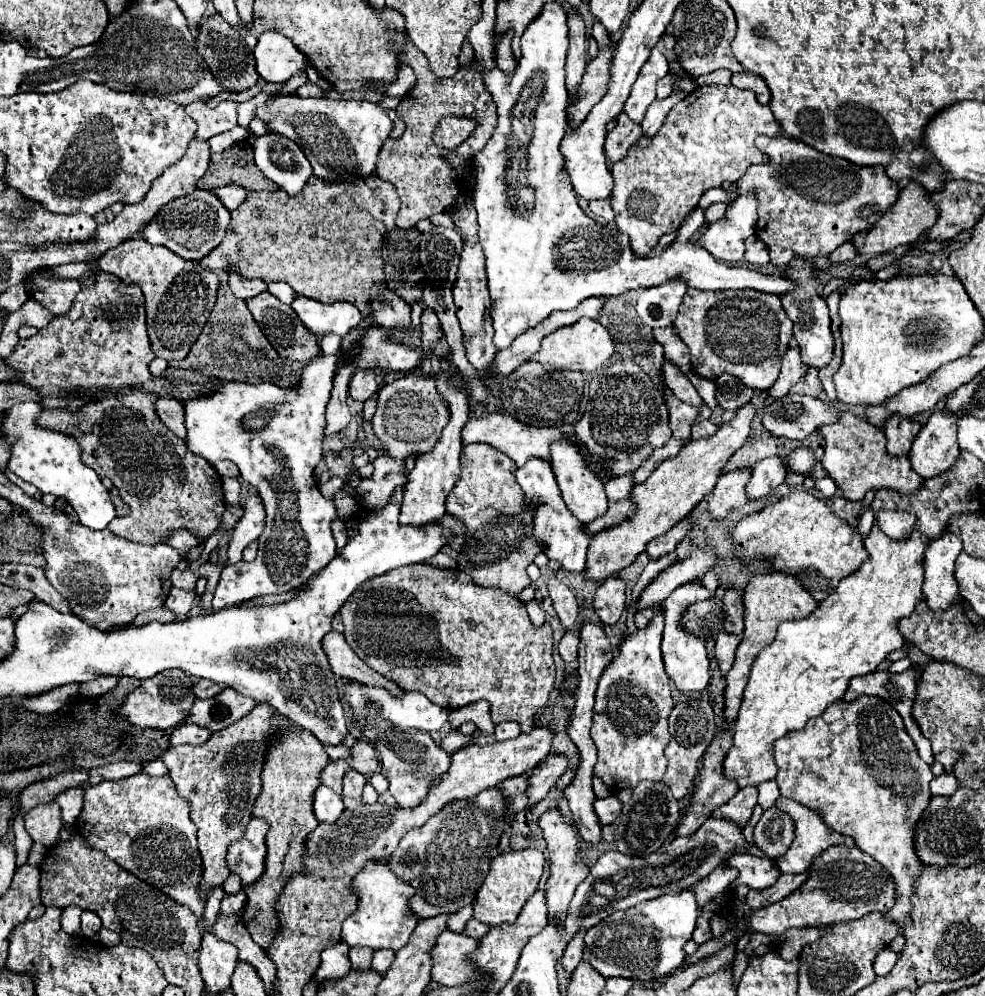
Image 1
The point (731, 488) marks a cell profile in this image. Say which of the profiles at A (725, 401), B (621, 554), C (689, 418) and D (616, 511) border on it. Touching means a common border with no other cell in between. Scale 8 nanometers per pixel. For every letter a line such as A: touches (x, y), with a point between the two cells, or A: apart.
A: apart
B: touches (714, 486)
C: apart
D: apart

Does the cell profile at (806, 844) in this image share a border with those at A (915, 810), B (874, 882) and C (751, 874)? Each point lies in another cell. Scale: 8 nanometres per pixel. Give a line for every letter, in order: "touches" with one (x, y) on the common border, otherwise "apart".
A: touches (820, 818)
B: touches (827, 848)
C: touches (778, 866)

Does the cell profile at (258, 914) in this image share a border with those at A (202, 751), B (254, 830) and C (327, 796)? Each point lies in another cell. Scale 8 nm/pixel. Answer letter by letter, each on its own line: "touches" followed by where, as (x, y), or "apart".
A: touches (264, 762)
B: touches (265, 847)
C: touches (312, 804)

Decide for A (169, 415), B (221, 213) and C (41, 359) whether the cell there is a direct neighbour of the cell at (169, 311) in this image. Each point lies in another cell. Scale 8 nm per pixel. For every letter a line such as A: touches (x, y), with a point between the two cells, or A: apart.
A: apart
B: touches (169, 249)
C: touches (144, 303)

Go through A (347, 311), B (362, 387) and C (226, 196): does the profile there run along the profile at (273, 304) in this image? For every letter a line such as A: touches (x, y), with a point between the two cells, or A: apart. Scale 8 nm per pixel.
A: touches (303, 324)
B: apart
C: apart

